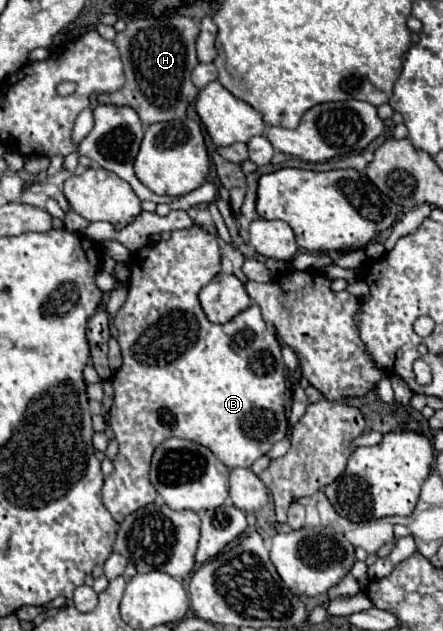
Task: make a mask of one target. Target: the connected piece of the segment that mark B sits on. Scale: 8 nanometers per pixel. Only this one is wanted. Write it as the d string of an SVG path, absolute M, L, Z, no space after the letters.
M199 225L173 231L169 241L147 245L131 257L129 295L113 317L119 331L119 347L123 365L111 377L115 395L111 405L111 429L119 443L119 453L113 459L113 473L105 477L103 505L121 523L129 513L155 501L157 493L147 479L149 463L155 447L167 437L199 441L211 449L219 461L231 467L251 467L255 459L271 451L285 437L285 363L275 335L267 329L261 309L251 305L235 317L235 325L213 325L197 299L199 289L207 285L221 269L221 251L217 237Z

